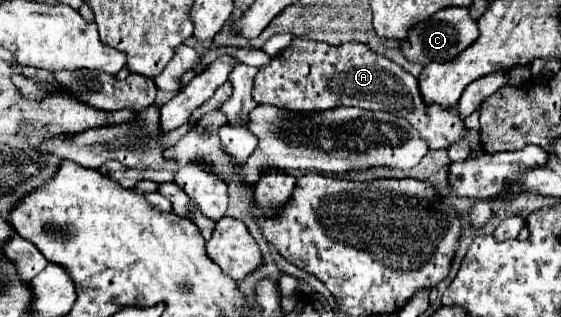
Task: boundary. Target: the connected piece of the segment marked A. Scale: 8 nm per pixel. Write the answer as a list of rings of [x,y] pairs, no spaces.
[[[297,36],[289,48],[285,48],[279,56],[271,60],[269,66],[257,72],[253,82],[253,100],[257,104],[275,104],[293,112],[319,112],[335,106],[357,106],[363,110],[383,110],[389,114],[399,114],[399,118],[407,118],[407,122],[415,126],[415,130],[419,130],[421,138],[429,142],[429,148],[451,146],[459,142],[465,134],[465,126],[459,122],[457,116],[453,116],[449,110],[443,110],[441,106],[423,102],[417,78],[413,78],[407,70],[387,60],[385,56],[375,54],[363,42],[345,42],[341,46],[331,46],[325,42],[311,40],[307,36]]]

